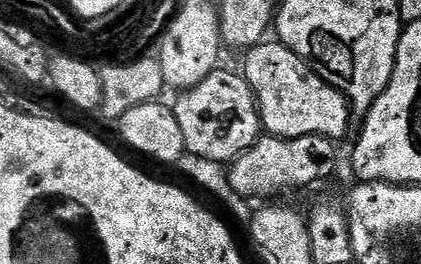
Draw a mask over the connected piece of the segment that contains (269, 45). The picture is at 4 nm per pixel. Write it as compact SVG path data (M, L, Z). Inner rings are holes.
M263 40L245 51L244 58L244 77L258 102L258 115L262 118L262 129L267 135L275 138L299 138L319 134L331 140L339 140L349 132L352 111L345 96L322 79L304 59L296 56L292 48L277 40Z

